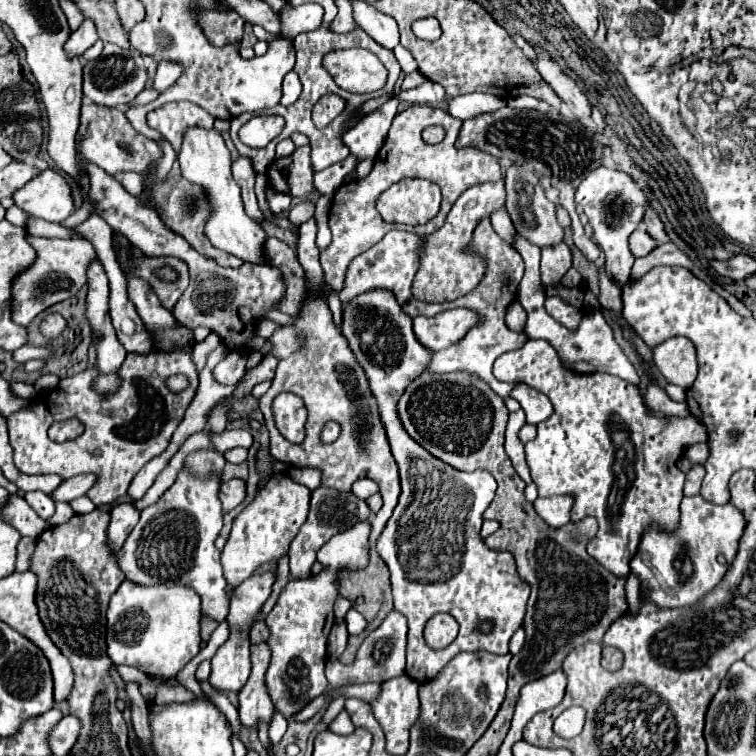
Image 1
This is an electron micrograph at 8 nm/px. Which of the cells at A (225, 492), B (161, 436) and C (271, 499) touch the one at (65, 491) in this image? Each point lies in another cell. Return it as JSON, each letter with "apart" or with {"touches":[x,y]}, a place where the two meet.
{"A":"apart","B":{"touches":[84,473]},"C":"apart"}

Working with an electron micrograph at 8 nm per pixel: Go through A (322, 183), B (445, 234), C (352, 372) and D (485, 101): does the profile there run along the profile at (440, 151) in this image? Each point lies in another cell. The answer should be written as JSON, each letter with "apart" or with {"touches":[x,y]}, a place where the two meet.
{"A":{"touches":[338,188]},"B":{"touches":[456,200]},"C":{"touches":[321,268]},"D":{"touches":[454,117]}}

